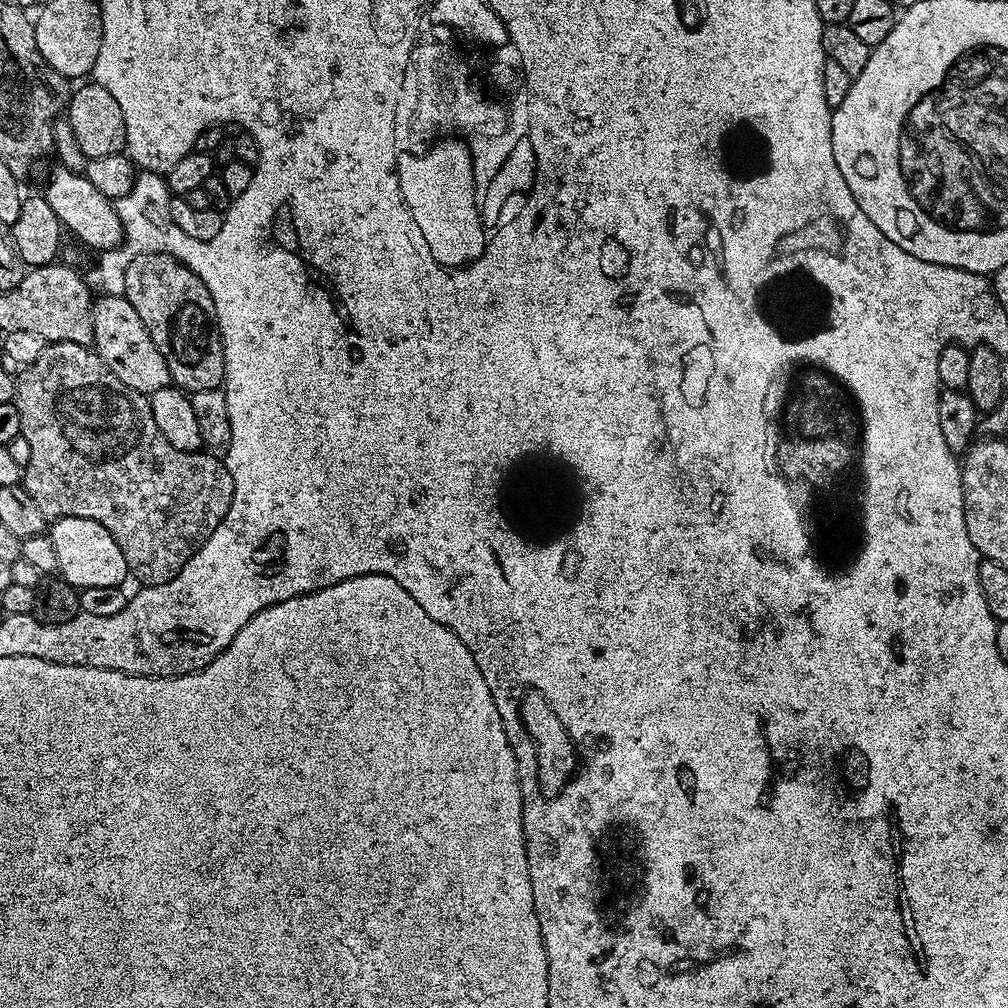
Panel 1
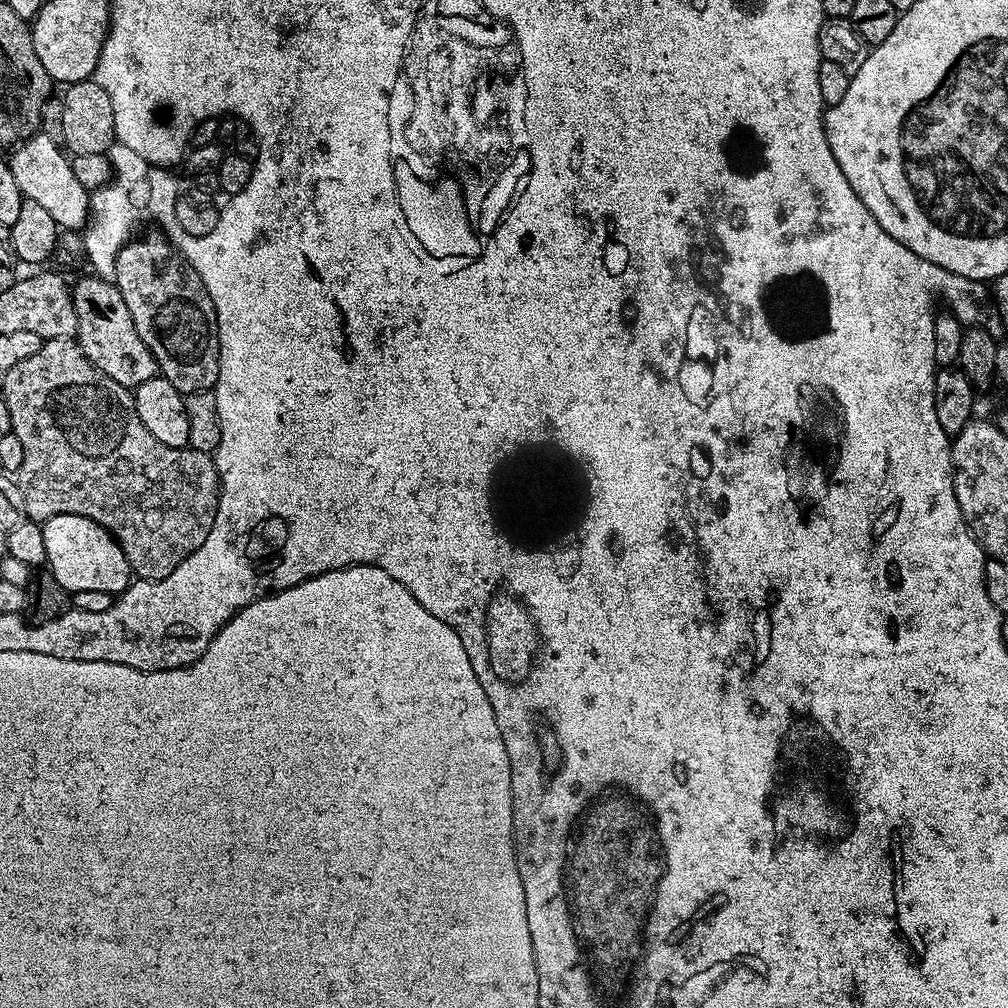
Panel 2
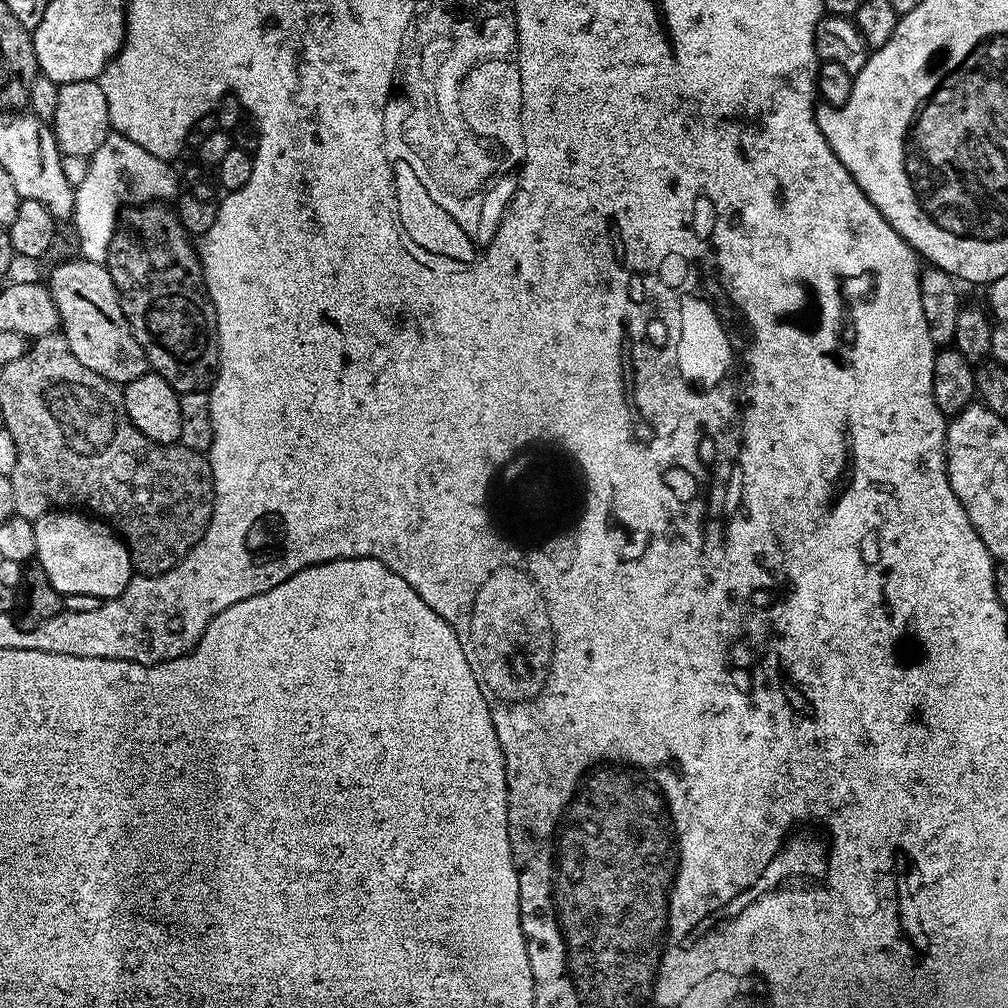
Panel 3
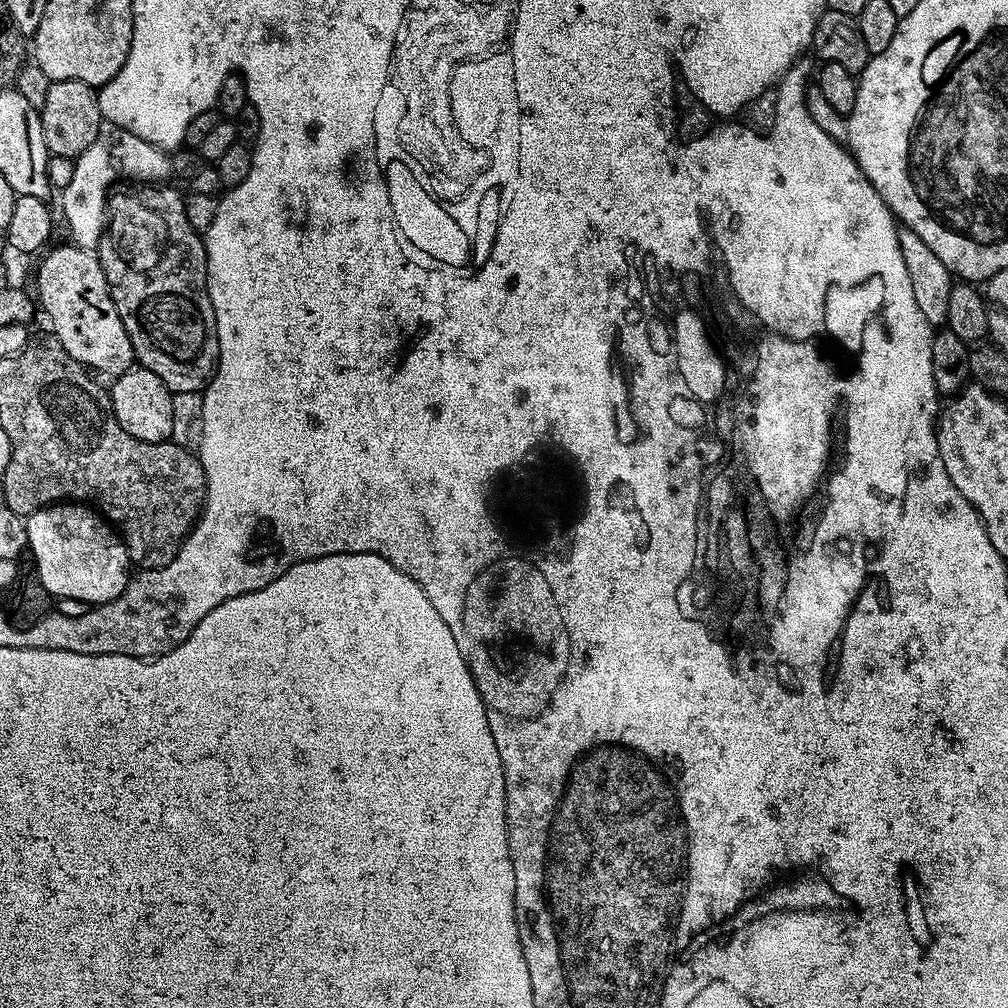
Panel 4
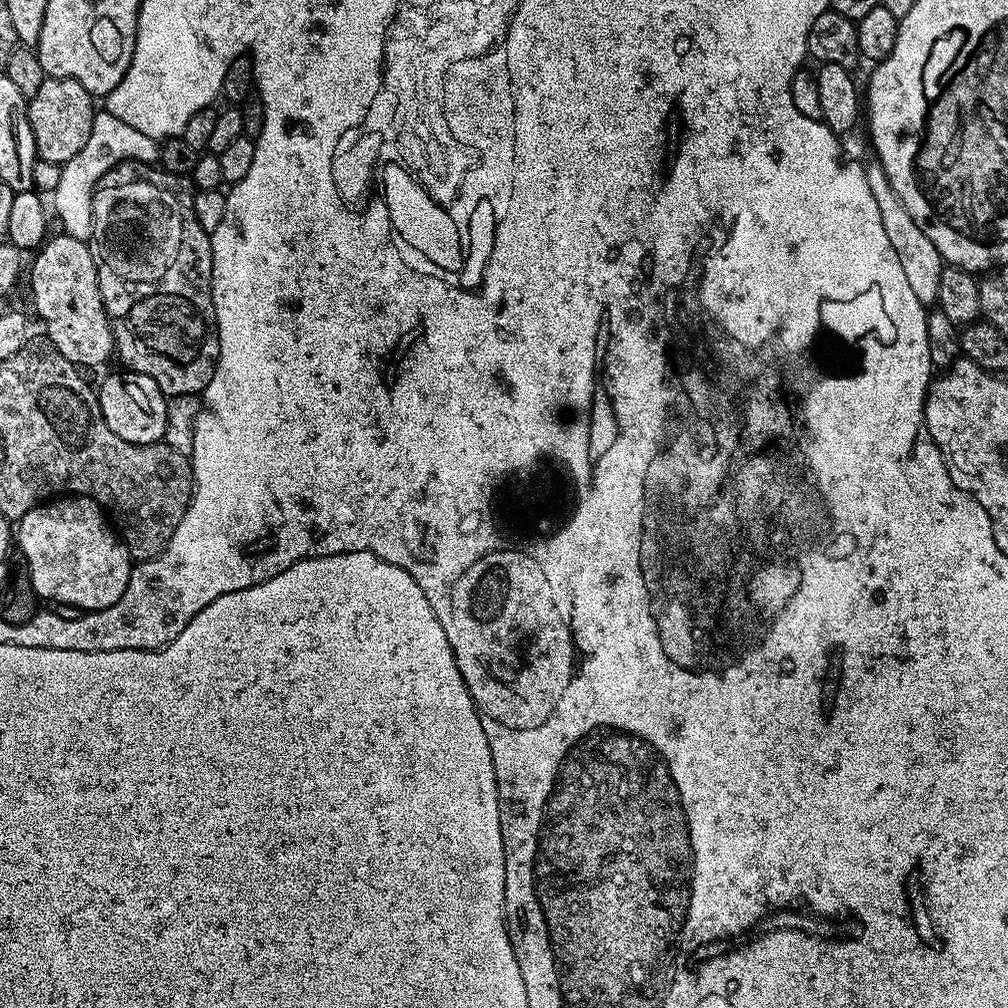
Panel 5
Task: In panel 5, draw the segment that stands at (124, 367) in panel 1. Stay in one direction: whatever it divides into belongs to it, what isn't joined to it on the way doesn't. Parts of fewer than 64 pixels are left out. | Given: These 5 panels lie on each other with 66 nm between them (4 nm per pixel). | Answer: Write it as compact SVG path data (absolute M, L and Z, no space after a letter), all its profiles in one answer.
M67 235L53 236L45 239L35 256L36 261L32 264L32 300L36 303L37 314L44 319L44 328L48 331L47 339L50 343L62 354L62 358L84 370L96 368L108 359L113 359L116 339L112 333L112 321L108 318L102 294L98 290L94 258L87 243Z

